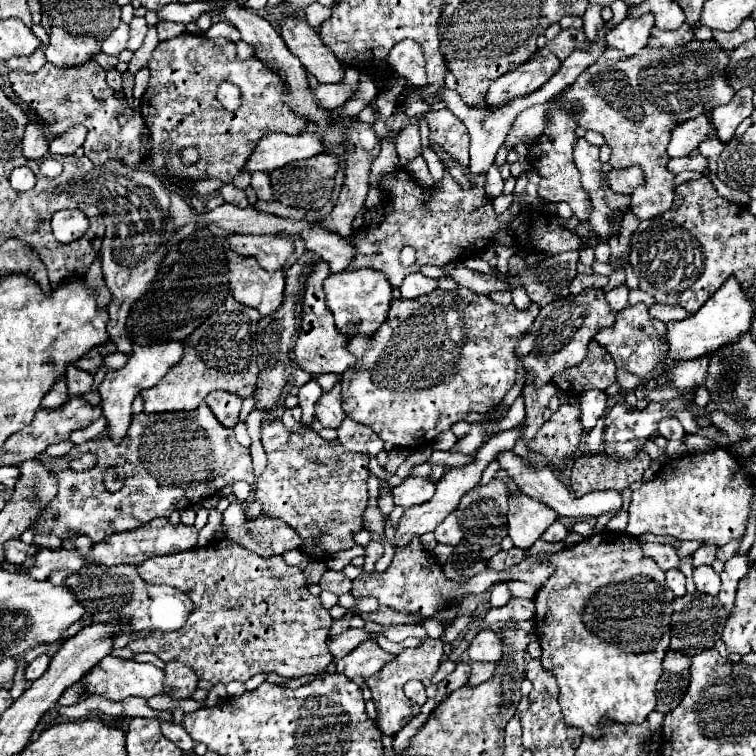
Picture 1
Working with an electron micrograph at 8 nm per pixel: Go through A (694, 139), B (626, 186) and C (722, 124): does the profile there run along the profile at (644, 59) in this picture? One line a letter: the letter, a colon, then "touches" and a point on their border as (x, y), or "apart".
A: touches (674, 127)
B: touches (641, 169)
C: touches (724, 103)

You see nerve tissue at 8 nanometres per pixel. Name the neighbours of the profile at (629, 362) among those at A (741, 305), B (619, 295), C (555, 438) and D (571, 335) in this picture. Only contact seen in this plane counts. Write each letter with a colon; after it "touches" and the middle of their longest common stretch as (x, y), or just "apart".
A: touches (667, 343)
B: touches (622, 309)
C: apart
D: touches (605, 327)

